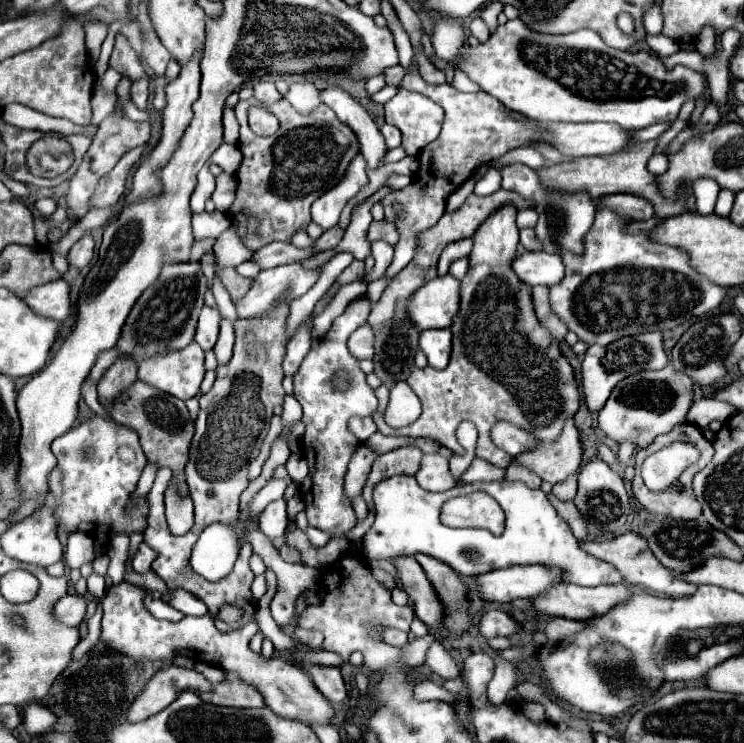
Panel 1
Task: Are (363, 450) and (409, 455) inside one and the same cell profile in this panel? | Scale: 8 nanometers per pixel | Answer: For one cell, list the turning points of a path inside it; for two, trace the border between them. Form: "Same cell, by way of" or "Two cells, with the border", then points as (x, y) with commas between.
Two cells, with the border (362, 495), (364, 484), (366, 483), (368, 476), (370, 475), (372, 466), (374, 465), (376, 458), (379, 456)

